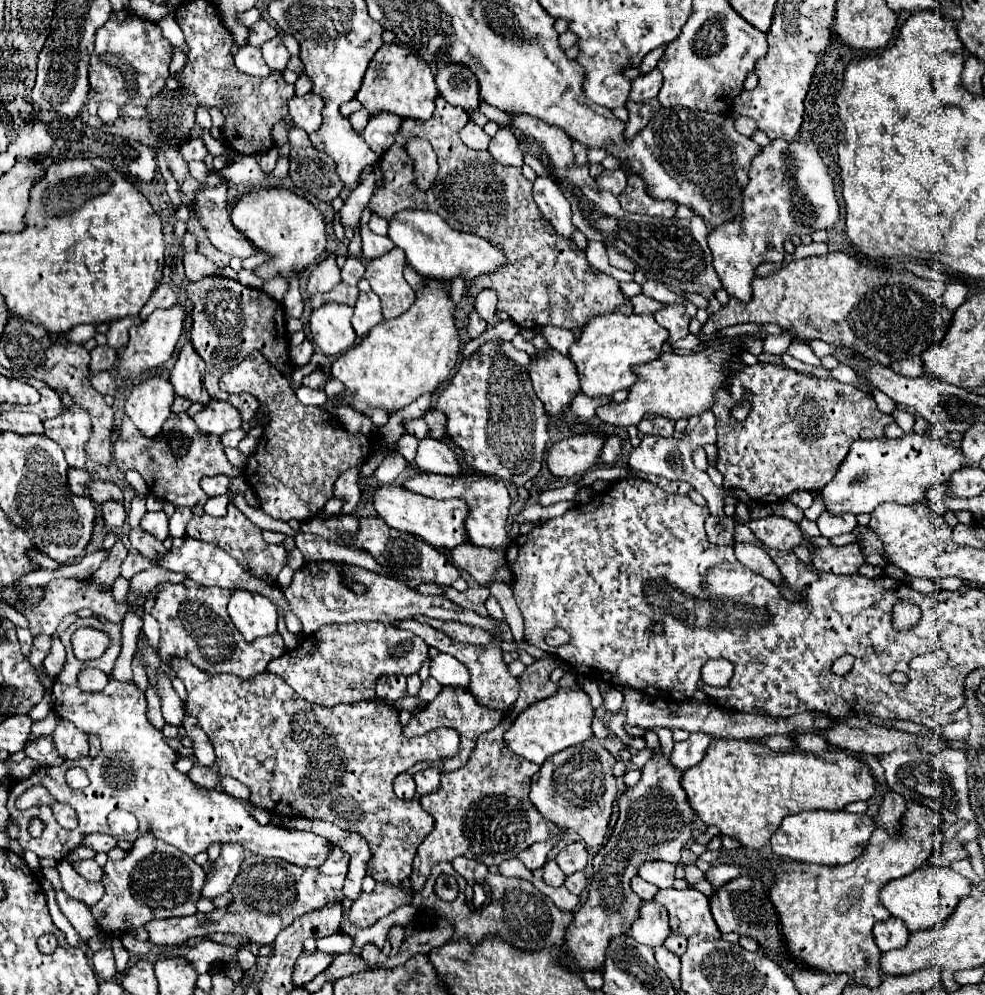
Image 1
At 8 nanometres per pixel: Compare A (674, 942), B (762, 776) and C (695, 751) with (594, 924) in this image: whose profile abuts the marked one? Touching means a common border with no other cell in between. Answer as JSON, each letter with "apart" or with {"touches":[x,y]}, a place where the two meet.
{"A":"apart","B":{"touches":[687,795]},"C":{"touches":[674,764]}}

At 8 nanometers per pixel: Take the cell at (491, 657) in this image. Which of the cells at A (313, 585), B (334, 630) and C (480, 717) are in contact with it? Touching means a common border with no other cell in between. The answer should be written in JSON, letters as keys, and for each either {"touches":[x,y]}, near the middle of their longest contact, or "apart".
{"A":{"touches":[404,619]},"B":{"touches":[413,634]},"C":{"touches":[482,705]}}

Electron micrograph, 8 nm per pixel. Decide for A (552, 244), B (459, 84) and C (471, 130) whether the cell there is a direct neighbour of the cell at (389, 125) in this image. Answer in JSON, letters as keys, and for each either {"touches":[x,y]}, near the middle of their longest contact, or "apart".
{"A":{"touches":[394,139]},"B":"apart","C":"apart"}

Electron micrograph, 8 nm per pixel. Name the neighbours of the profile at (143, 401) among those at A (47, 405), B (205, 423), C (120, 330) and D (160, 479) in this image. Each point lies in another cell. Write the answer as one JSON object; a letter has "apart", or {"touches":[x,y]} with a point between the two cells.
{"A":"apart","B":"apart","C":"apart","D":{"touches":[166,421]}}

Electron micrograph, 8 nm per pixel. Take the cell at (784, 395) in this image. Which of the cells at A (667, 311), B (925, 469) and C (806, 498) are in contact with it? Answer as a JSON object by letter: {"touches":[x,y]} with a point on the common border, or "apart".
{"A":"apart","B":{"touches":[847,455]},"C":{"touches":[799,491]}}

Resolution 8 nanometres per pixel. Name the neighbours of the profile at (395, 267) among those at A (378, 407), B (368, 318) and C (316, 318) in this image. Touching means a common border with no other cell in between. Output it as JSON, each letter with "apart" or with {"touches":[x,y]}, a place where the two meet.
{"A":{"touches":[406,310]},"B":{"touches":[379,303]},"C":"apart"}

